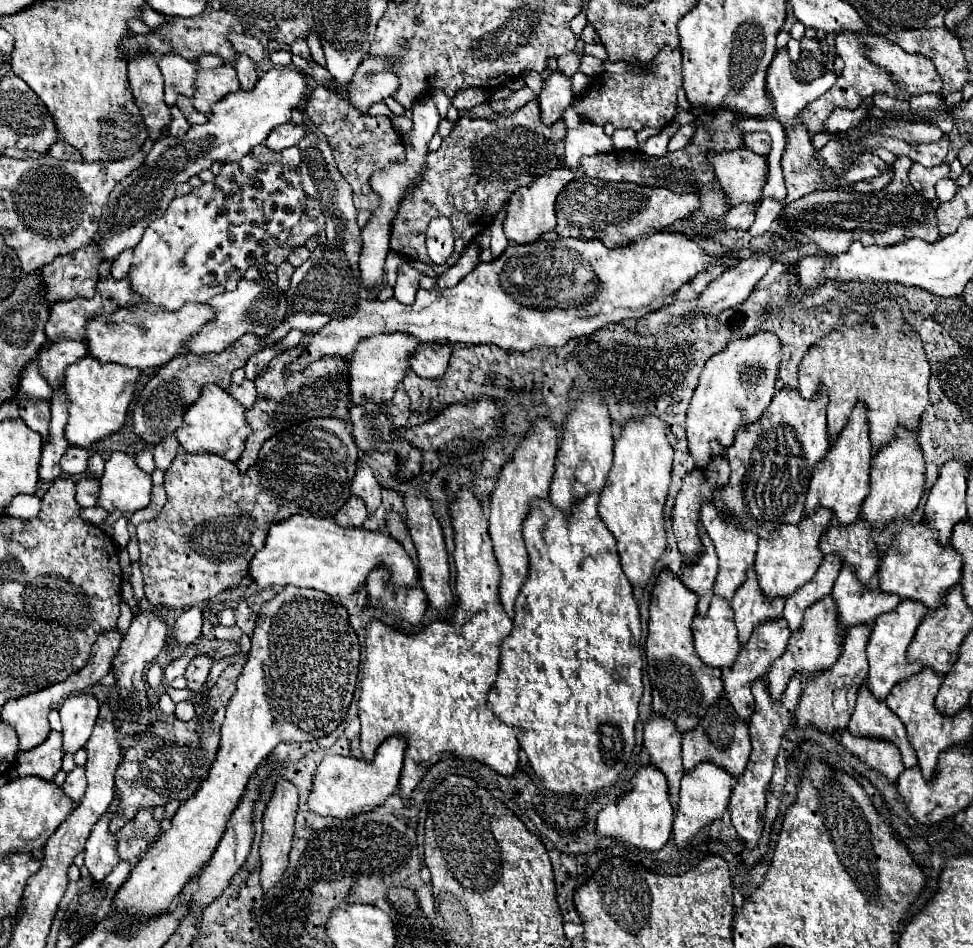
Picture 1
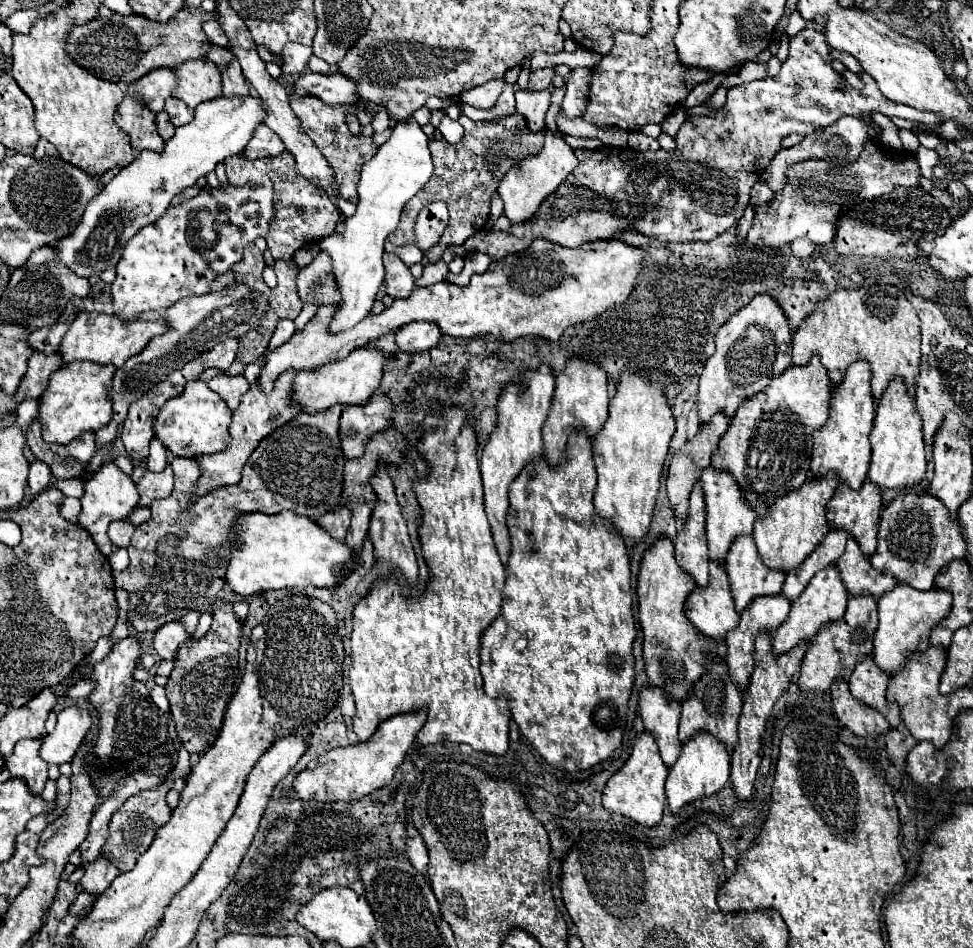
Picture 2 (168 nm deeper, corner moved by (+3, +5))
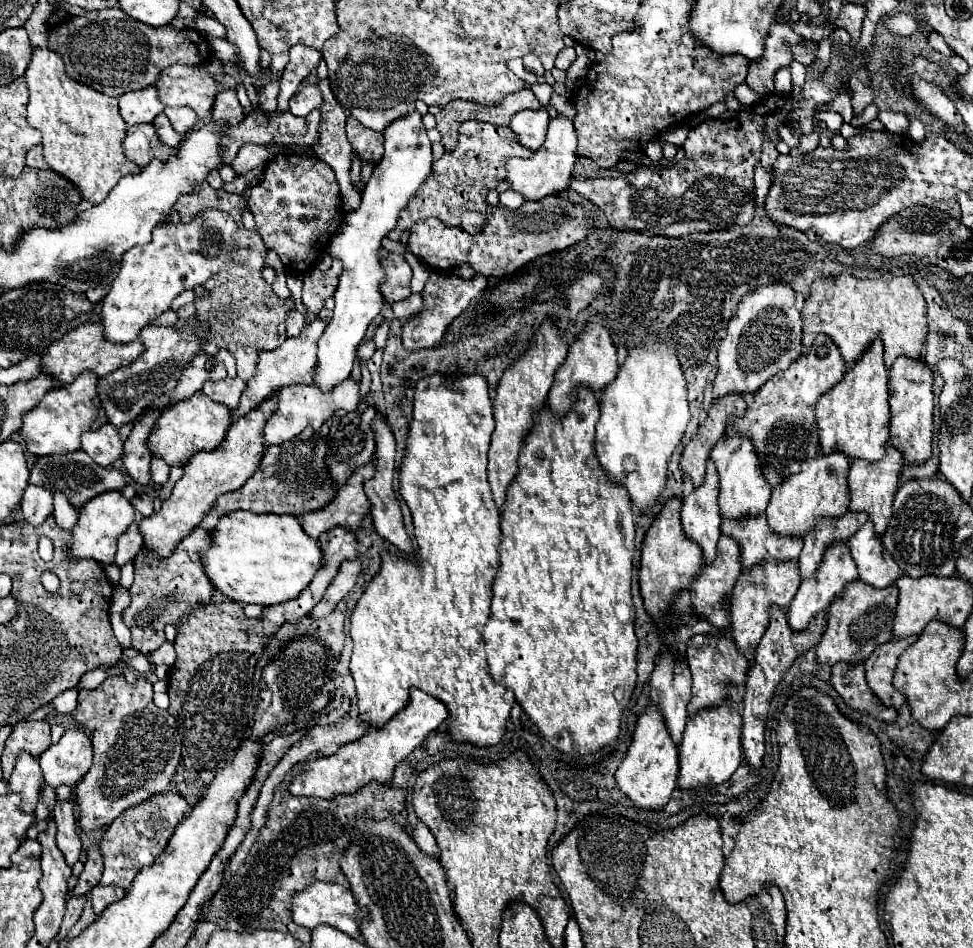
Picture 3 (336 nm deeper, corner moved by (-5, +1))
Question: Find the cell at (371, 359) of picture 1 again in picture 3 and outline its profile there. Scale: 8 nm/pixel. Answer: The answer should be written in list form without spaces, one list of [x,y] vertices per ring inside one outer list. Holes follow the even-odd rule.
[[[347,378],[341,386],[337,386],[337,390],[329,392],[329,394],[321,394],[317,390],[317,386],[285,386],[279,390],[279,398],[277,398],[277,410],[273,412],[273,416],[265,422],[263,428],[263,438],[265,438],[265,446],[273,446],[273,444],[283,444],[287,440],[293,440],[297,434],[303,432],[303,428],[311,426],[313,430],[319,430],[325,420],[337,412],[355,412],[359,406],[361,398],[359,398],[359,382]]]

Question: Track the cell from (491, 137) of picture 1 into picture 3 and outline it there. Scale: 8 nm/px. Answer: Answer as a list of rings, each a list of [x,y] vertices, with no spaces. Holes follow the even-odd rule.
[[[469,120],[459,128],[459,142],[457,148],[451,154],[443,154],[435,164],[431,176],[423,182],[421,190],[409,200],[405,210],[399,214],[397,228],[391,230],[387,236],[391,240],[399,240],[399,234],[403,230],[409,230],[413,222],[435,216],[445,226],[461,226],[469,234],[479,234],[485,224],[485,212],[487,212],[487,190],[497,188],[499,182],[505,180],[505,164],[509,158],[519,156],[527,158],[533,150],[525,150],[523,146],[517,146],[517,140],[513,138],[513,132],[509,126],[493,126],[487,122]]]

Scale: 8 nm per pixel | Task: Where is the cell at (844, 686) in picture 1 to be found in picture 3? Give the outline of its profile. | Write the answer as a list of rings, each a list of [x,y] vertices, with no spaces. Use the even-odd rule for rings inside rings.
[[[861,580],[849,582],[849,586],[845,586],[845,590],[833,598],[829,606],[829,622],[821,642],[817,644],[817,662],[827,666],[837,662],[857,664],[859,660],[865,660],[879,644],[885,644],[893,636],[897,594],[899,590],[895,584],[879,590]]]

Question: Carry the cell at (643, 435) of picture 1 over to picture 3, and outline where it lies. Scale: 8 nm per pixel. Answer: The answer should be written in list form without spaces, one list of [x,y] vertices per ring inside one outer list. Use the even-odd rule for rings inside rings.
[[[645,338],[633,346],[621,364],[617,378],[601,390],[595,450],[613,482],[621,482],[639,510],[655,504],[667,480],[667,460],[679,446],[689,424],[689,402],[685,374],[675,350],[659,338]]]

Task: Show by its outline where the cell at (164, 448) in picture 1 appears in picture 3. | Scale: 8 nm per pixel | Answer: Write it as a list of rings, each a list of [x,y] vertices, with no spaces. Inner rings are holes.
[[[161,458],[151,460],[151,480],[155,484],[165,484],[169,480],[169,466]]]

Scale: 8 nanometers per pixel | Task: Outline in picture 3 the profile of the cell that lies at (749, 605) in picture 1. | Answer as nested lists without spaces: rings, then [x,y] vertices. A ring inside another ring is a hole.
[[[765,514],[739,520],[725,518],[721,522],[721,532],[733,536],[739,542],[743,568],[751,568],[753,564],[767,558],[797,560],[803,548],[801,536],[781,536],[769,530]]]

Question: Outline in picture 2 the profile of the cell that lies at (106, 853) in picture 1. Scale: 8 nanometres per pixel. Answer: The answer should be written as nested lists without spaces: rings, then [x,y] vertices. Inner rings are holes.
[[[99,854],[99,858],[95,858],[93,862],[89,862],[85,866],[85,874],[81,878],[81,886],[83,886],[85,892],[99,896],[101,892],[105,892],[109,888],[109,884],[117,876],[119,876],[117,866],[113,866],[113,862],[103,858],[103,854]]]

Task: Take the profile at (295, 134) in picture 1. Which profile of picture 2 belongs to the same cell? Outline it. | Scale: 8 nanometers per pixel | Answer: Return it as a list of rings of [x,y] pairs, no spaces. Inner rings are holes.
[[[265,124],[257,128],[257,134],[253,134],[253,142],[243,150],[247,158],[263,158],[263,156],[277,156],[283,152],[283,142],[281,138]]]

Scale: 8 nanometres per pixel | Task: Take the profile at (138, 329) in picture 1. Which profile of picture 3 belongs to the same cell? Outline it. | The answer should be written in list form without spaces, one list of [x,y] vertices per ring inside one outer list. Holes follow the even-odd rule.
[[[87,322],[77,328],[71,328],[61,340],[53,342],[49,350],[41,358],[41,372],[55,378],[59,384],[71,384],[81,372],[89,370],[97,376],[105,376],[121,366],[129,366],[137,356],[141,354],[141,342],[129,342],[129,344],[111,344],[101,338],[101,324],[99,322]]]

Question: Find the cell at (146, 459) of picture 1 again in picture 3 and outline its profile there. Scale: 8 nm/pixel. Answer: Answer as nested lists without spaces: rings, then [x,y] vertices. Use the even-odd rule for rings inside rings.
[[[79,452],[77,456],[41,456],[41,458],[37,458],[37,462],[31,470],[29,484],[43,486],[51,494],[61,492],[67,496],[69,504],[73,504],[75,508],[81,508],[85,502],[89,502],[91,498],[95,498],[103,492],[121,490],[125,486],[125,474],[115,470],[115,468],[97,466],[87,454]]]

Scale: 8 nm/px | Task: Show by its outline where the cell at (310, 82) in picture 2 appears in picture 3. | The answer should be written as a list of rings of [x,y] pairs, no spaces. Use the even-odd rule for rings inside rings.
[[[315,84],[305,86],[303,90],[299,90],[291,100],[289,100],[289,112],[295,116],[305,116],[311,110],[319,108],[323,102],[321,98],[321,90]]]

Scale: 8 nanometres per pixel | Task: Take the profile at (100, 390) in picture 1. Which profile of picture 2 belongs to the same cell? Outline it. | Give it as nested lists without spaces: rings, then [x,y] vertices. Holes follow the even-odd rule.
[[[71,362],[61,366],[51,374],[49,386],[41,396],[37,418],[43,424],[45,442],[69,444],[83,432],[97,432],[107,426],[113,418],[113,406],[109,398],[111,378],[115,374],[113,364],[93,364],[93,362]]]

